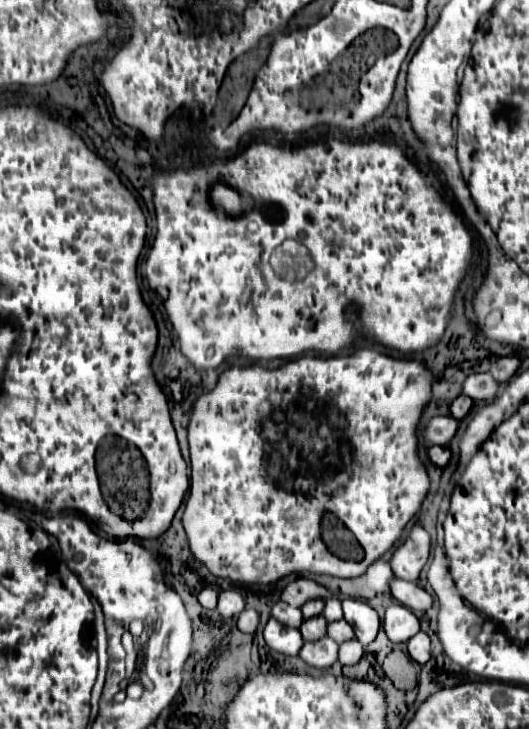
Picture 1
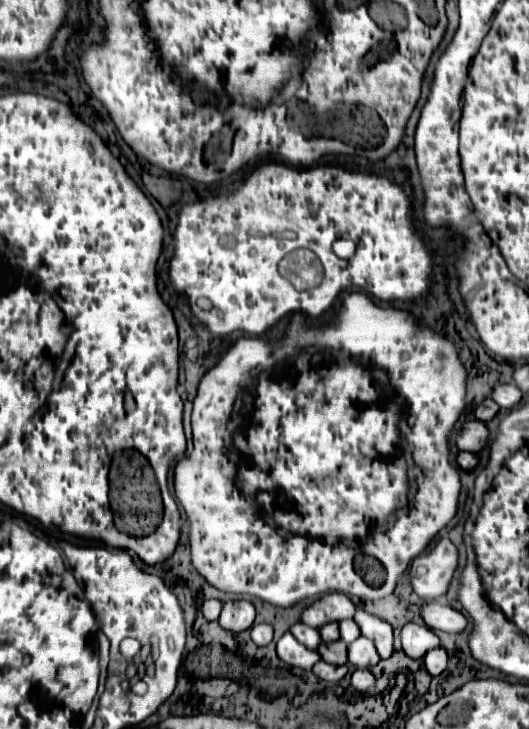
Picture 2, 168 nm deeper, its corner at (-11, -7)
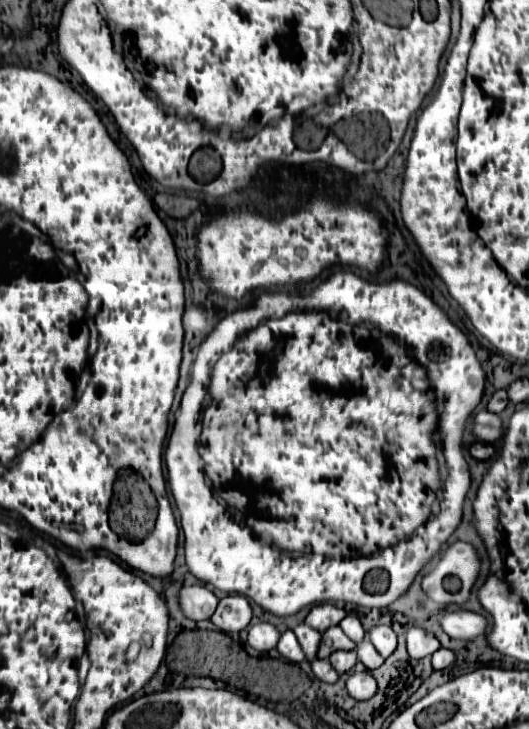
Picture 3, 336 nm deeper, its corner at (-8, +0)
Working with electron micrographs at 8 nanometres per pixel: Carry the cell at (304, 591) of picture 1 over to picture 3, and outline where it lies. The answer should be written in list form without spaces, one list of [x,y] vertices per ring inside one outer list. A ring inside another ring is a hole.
[[[323,603],[323,605],[317,605],[309,611],[309,615],[305,617],[305,625],[309,625],[311,629],[323,633],[335,625],[339,625],[339,621],[345,617],[347,613],[335,605],[329,605],[329,603]]]

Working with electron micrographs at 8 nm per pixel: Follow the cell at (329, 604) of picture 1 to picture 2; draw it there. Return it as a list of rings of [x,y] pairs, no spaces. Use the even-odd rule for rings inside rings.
[[[342,620],[340,622],[340,638],[348,644],[348,642],[352,642],[352,640],[356,640],[360,636],[360,630],[358,630],[358,626],[356,626],[356,622],[354,620]]]

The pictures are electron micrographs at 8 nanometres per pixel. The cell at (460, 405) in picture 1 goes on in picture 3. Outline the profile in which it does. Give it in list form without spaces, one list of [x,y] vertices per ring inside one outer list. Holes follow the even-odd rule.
[[[501,389],[501,391],[495,391],[495,395],[489,399],[487,409],[489,409],[491,413],[501,413],[501,411],[507,407],[507,403],[509,403],[507,391],[505,391],[505,389]]]

